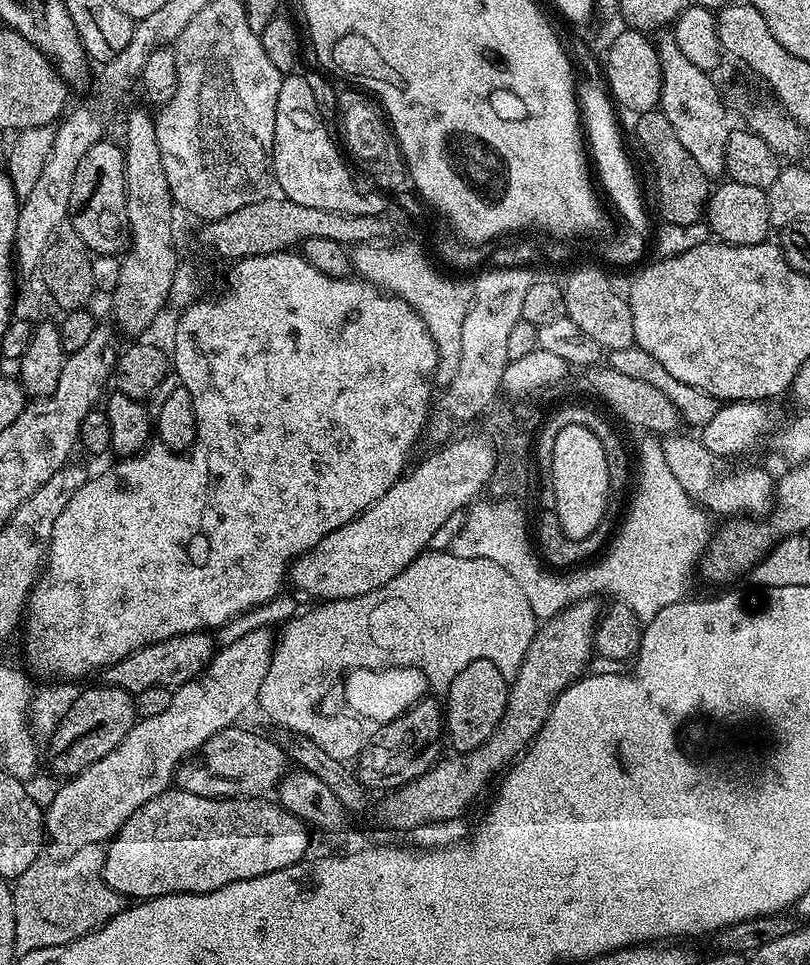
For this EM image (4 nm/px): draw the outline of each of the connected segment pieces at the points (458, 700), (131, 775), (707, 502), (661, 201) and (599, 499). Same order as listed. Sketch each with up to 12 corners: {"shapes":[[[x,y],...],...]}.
{"shapes":[[[489,660],[447,685],[446,740],[482,746],[504,717],[509,687]],[[274,636],[217,651],[170,706],[65,779],[57,857],[103,845],[260,698]],[[669,435],[666,462],[713,517],[760,518],[774,476],[727,468],[700,438]],[[663,112],[639,113],[636,144],[665,225],[701,223],[710,177]],[[558,430],[550,479],[569,540],[605,523],[613,491],[602,442]]]}

